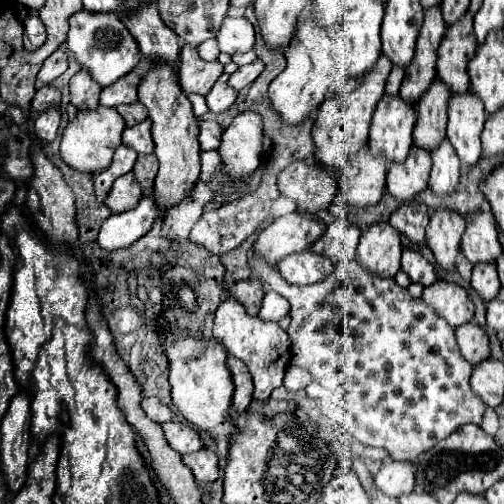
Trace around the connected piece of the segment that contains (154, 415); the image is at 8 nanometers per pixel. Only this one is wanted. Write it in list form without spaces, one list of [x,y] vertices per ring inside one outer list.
[[[144,398],[142,400],[142,410],[146,412],[148,418],[152,418],[154,422],[162,424],[174,418],[174,414],[170,412],[170,408],[166,404],[162,404],[158,398]]]

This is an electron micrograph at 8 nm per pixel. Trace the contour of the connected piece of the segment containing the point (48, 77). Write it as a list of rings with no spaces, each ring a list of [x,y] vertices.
[[[56,50],[52,56],[48,56],[44,60],[42,70],[38,72],[38,82],[40,84],[50,84],[60,74],[64,74],[66,68],[68,68],[68,52],[66,50]]]

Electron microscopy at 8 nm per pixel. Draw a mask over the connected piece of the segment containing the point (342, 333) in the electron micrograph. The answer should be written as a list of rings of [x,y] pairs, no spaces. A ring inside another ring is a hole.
[[[252,252],[248,256],[248,262],[250,266],[258,272],[258,276],[272,288],[276,290],[278,294],[282,294],[284,298],[288,298],[290,302],[290,316],[292,316],[292,324],[288,328],[288,334],[290,334],[290,340],[292,340],[292,346],[290,346],[290,354],[292,354],[292,364],[308,370],[312,374],[312,378],[330,388],[330,390],[336,390],[338,388],[338,378],[340,378],[340,386],[344,390],[344,428],[350,436],[354,436],[356,440],[360,440],[362,444],[366,446],[374,446],[374,448],[384,448],[390,458],[394,460],[414,460],[416,456],[420,456],[422,452],[426,452],[428,448],[432,448],[436,442],[440,442],[442,438],[448,438],[456,428],[464,426],[464,424],[476,424],[480,426],[482,424],[482,416],[484,416],[484,402],[480,402],[472,390],[470,390],[470,374],[472,374],[472,366],[462,358],[460,350],[458,350],[458,344],[456,344],[456,338],[454,338],[454,328],[448,326],[432,308],[428,308],[422,298],[410,298],[410,294],[406,292],[406,288],[400,288],[394,278],[378,278],[378,276],[372,276],[368,274],[356,260],[352,262],[342,262],[336,266],[336,270],[324,278],[322,282],[318,284],[312,284],[312,286],[294,286],[294,284],[288,284],[278,270],[274,268],[268,268],[264,262],[256,262],[252,258]]]

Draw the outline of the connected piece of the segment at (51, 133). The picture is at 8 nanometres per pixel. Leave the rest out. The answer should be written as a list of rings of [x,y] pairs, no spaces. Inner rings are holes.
[[[50,106],[48,110],[40,112],[34,120],[34,132],[42,142],[52,142],[56,138],[60,126],[60,110],[56,106]]]

